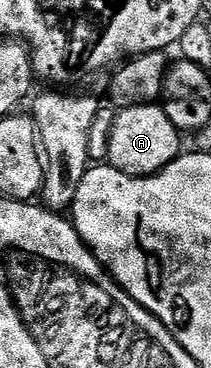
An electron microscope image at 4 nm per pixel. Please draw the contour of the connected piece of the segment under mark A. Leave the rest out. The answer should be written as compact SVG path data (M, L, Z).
M162 106L124 107L116 114L113 133L109 137L106 162L126 175L158 175L181 154L181 132L165 114Z

